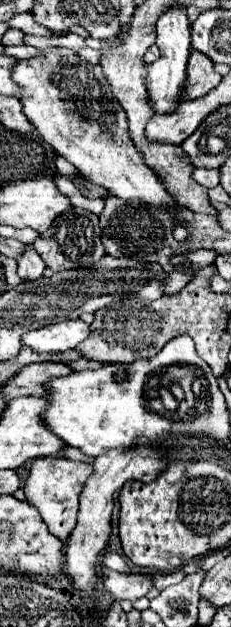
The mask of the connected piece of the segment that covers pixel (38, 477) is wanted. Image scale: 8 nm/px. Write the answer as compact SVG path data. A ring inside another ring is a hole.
M59 457L35 459L29 469L29 477L23 487L27 503L31 503L41 513L45 525L49 527L49 533L57 535L57 539L61 539L61 541L65 541L75 527L79 495L81 495L81 489L83 489L85 481L89 479L91 471L93 471L93 467L89 463L79 463L79 461L59 459Z

